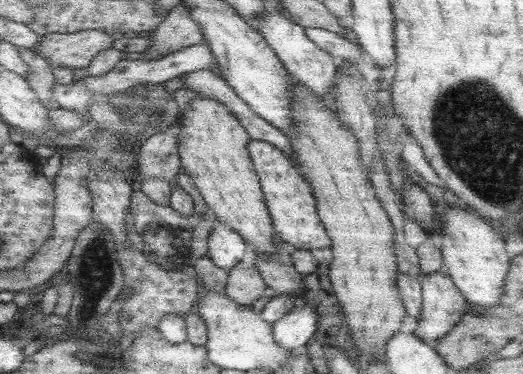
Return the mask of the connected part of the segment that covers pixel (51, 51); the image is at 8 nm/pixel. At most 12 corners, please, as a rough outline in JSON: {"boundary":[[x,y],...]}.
{"boundary":[[101,30],[47,34],[39,56],[65,68],[87,68],[113,48]]}

